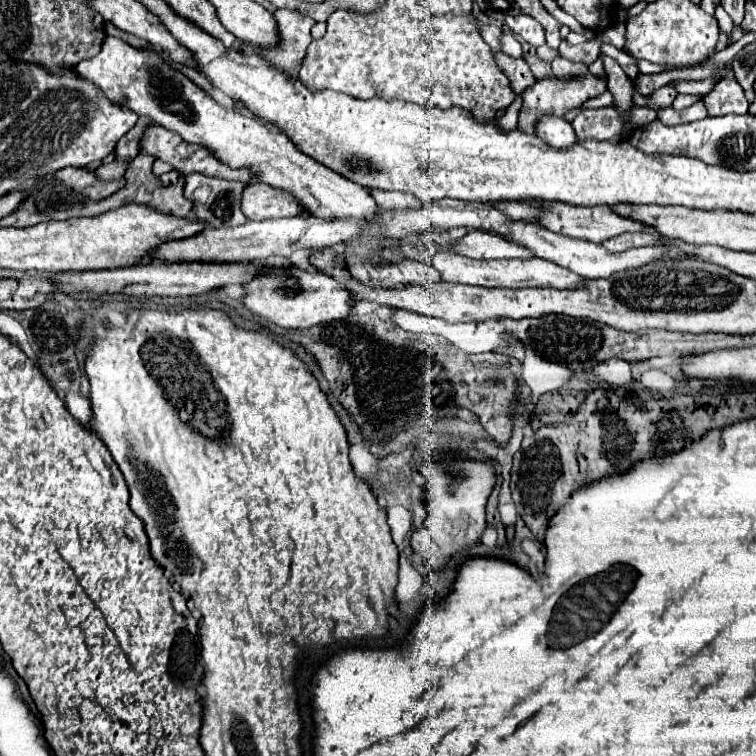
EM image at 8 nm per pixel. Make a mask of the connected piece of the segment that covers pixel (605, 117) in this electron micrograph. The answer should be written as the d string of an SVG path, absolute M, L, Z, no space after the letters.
M614 108L582 110L572 120L572 128L580 140L584 140L584 138L610 140L614 136L620 136L620 132L624 128L624 120L622 120L622 114Z

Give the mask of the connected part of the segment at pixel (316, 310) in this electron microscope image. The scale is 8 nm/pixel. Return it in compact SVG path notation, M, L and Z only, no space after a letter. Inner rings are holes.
M282 268L274 270L274 274L258 276L256 280L246 284L246 296L242 298L244 306L266 320L282 328L310 328L322 322L344 320L350 316L354 306L352 292L338 284L332 276L322 272L306 272L300 268Z

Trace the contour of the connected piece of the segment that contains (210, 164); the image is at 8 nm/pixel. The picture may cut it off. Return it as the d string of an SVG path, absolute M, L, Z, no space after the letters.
M150 126L150 130L146 130L146 138L142 138L142 152L172 164L184 176L192 172L200 172L206 176L242 180L254 184L254 178L250 178L246 170L230 170L222 166L222 162L210 158L210 152L204 146L188 144L178 134L160 126Z

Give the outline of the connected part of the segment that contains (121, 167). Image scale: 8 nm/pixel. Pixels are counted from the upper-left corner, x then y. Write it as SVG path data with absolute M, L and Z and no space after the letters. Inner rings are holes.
M114 160L114 162L110 162L110 164L100 166L100 168L96 170L96 174L98 174L98 178L102 178L102 180L120 180L120 178L124 176L126 168L128 168L126 162L122 164L120 160Z

